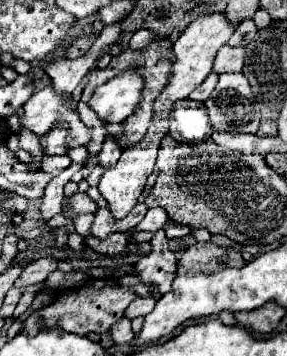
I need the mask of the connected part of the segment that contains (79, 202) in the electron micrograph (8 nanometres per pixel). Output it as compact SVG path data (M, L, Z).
M76 192L68 196L66 202L68 206L63 213L65 218L69 218L70 215L95 213L99 209L96 202L84 192Z

